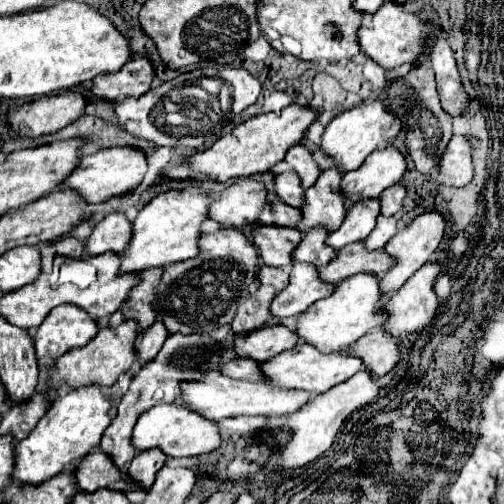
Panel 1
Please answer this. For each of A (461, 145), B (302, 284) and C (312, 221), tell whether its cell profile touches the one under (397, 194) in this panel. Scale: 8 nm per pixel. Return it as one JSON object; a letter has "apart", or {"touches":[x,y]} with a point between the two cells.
{"A":"apart","B":"apart","C":"apart"}

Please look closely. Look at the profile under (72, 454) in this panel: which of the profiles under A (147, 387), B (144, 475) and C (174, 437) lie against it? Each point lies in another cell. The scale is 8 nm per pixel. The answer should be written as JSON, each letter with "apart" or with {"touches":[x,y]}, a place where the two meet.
{"A":{"touches":[104,431]},"B":"apart","C":"apart"}

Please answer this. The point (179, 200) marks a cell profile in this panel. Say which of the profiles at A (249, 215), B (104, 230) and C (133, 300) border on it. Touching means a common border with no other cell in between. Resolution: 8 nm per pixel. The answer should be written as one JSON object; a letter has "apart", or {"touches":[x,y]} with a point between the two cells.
{"A":{"touches":[207,208]},"B":{"touches":[129,240]},"C":{"touches":[151,267]}}

